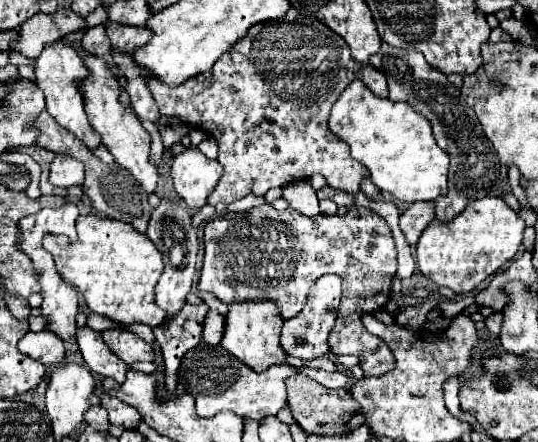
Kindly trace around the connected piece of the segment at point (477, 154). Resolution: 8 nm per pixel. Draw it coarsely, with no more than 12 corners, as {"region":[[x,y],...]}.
{"region":[[382,42],[388,98],[432,124],[450,156],[436,218],[494,196],[500,160],[474,110],[418,50]]}

